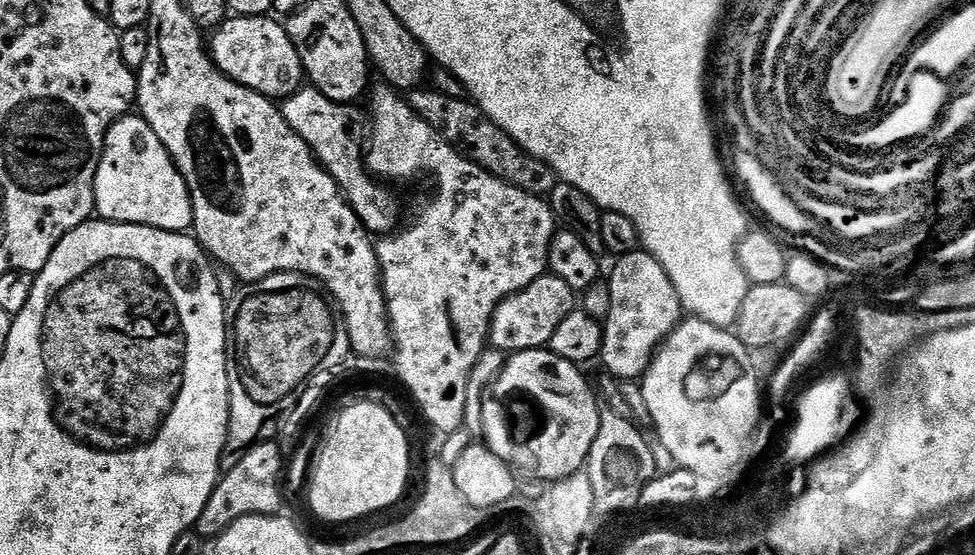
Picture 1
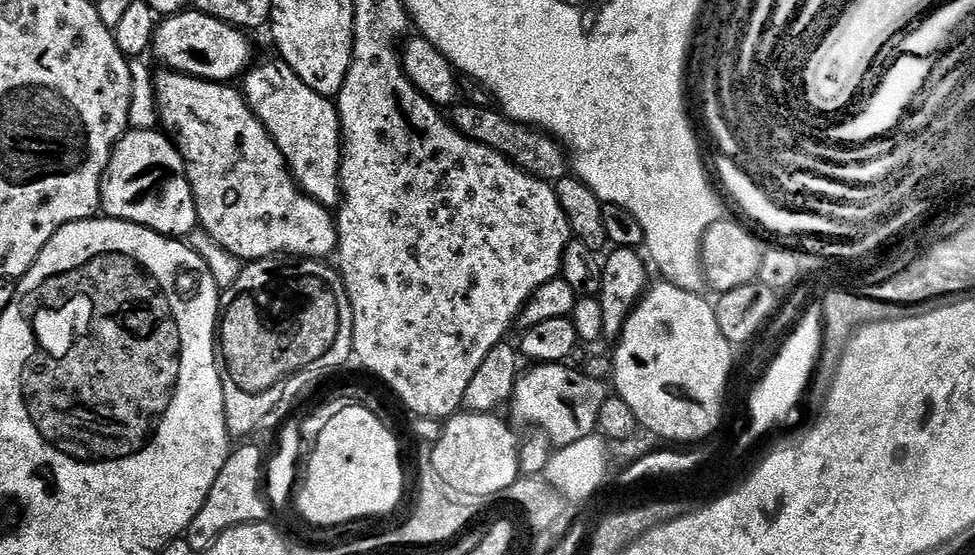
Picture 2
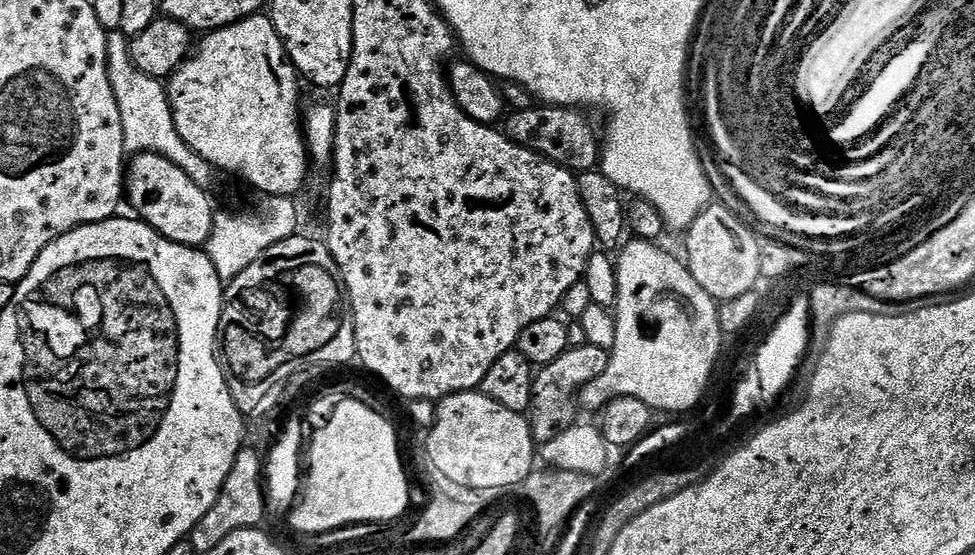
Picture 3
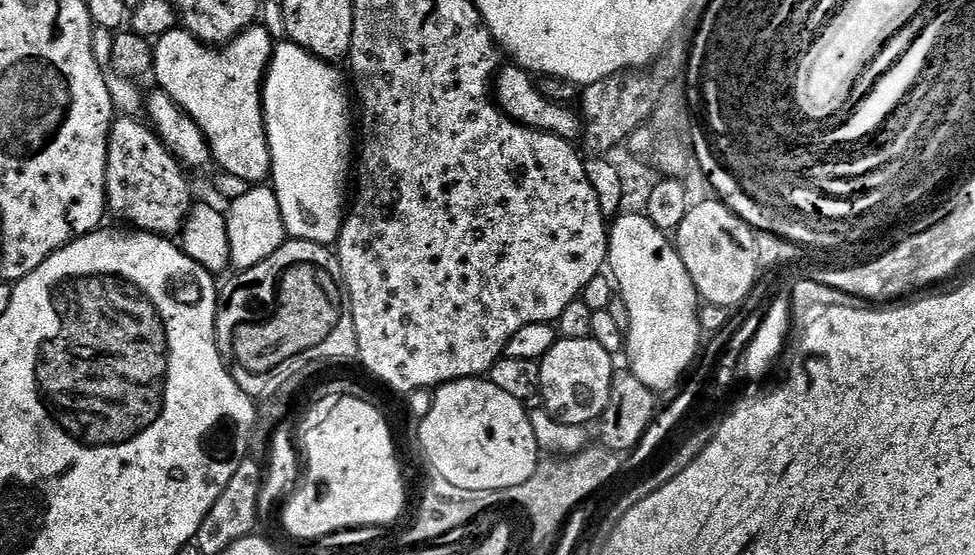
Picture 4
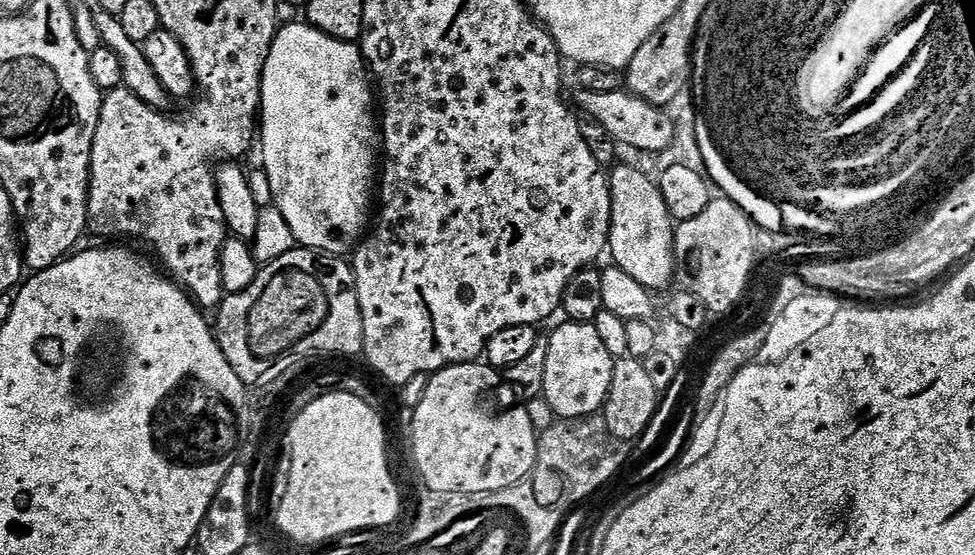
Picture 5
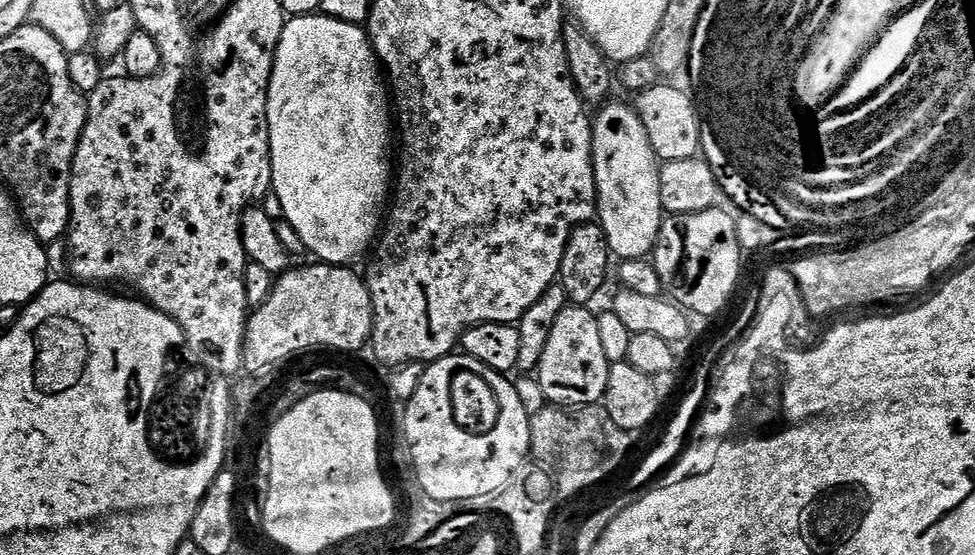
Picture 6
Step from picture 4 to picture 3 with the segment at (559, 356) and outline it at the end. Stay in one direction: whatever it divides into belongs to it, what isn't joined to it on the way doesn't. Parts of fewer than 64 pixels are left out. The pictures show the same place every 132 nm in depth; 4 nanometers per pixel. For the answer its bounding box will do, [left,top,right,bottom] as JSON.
[526,343,609,445]

